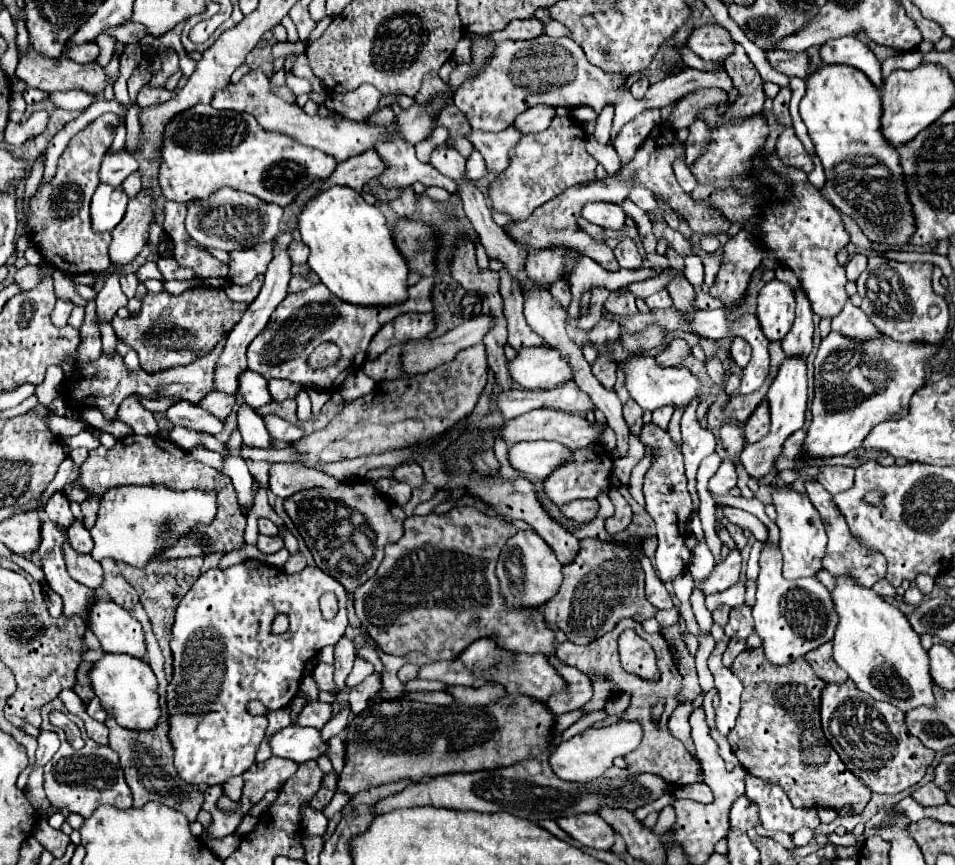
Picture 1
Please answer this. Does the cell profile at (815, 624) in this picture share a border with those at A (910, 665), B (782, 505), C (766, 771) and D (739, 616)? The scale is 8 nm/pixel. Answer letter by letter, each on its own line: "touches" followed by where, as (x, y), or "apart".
A: touches (836, 612)
B: touches (782, 568)
C: touches (778, 664)
D: touches (752, 618)

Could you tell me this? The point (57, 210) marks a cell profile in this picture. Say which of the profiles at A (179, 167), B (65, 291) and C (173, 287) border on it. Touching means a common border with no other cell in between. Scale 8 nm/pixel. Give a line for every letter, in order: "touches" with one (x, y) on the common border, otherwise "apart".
A: apart
B: touches (64, 271)
C: apart

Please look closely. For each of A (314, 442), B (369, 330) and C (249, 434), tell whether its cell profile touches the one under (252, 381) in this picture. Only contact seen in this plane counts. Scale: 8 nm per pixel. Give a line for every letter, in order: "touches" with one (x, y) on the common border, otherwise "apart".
A: apart
B: touches (258, 374)
C: touches (250, 406)

